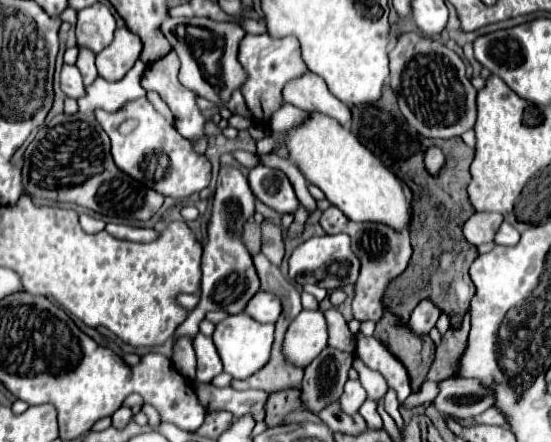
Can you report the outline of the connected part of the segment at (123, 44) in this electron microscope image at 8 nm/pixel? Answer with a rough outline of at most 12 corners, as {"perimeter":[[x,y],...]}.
{"perimeter":[[117,28],[97,54],[97,72],[113,82],[131,70],[141,38]]}

